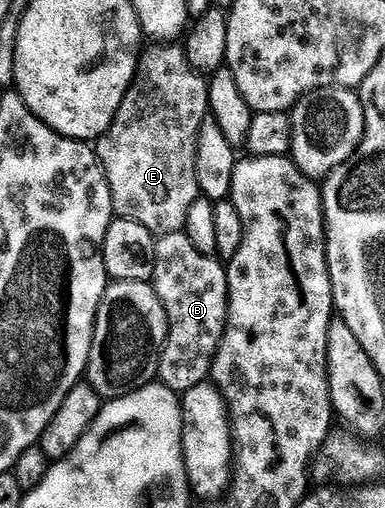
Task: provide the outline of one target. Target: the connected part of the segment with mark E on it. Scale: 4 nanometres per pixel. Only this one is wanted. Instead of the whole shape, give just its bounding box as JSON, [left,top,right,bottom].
[96,44,210,232]

